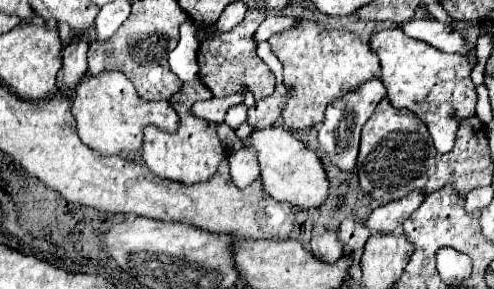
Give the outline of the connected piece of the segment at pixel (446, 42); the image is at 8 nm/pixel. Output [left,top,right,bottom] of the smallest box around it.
[401,19,467,55]

